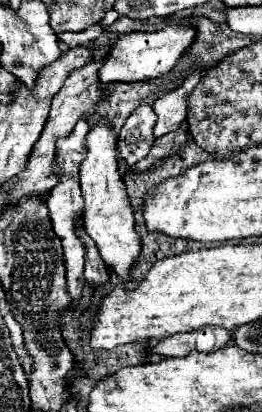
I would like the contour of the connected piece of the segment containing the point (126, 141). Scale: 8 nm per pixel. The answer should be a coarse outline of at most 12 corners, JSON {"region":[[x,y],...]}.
{"region":[[139,107],[119,133],[119,157],[133,167],[155,143],[153,109]]}

